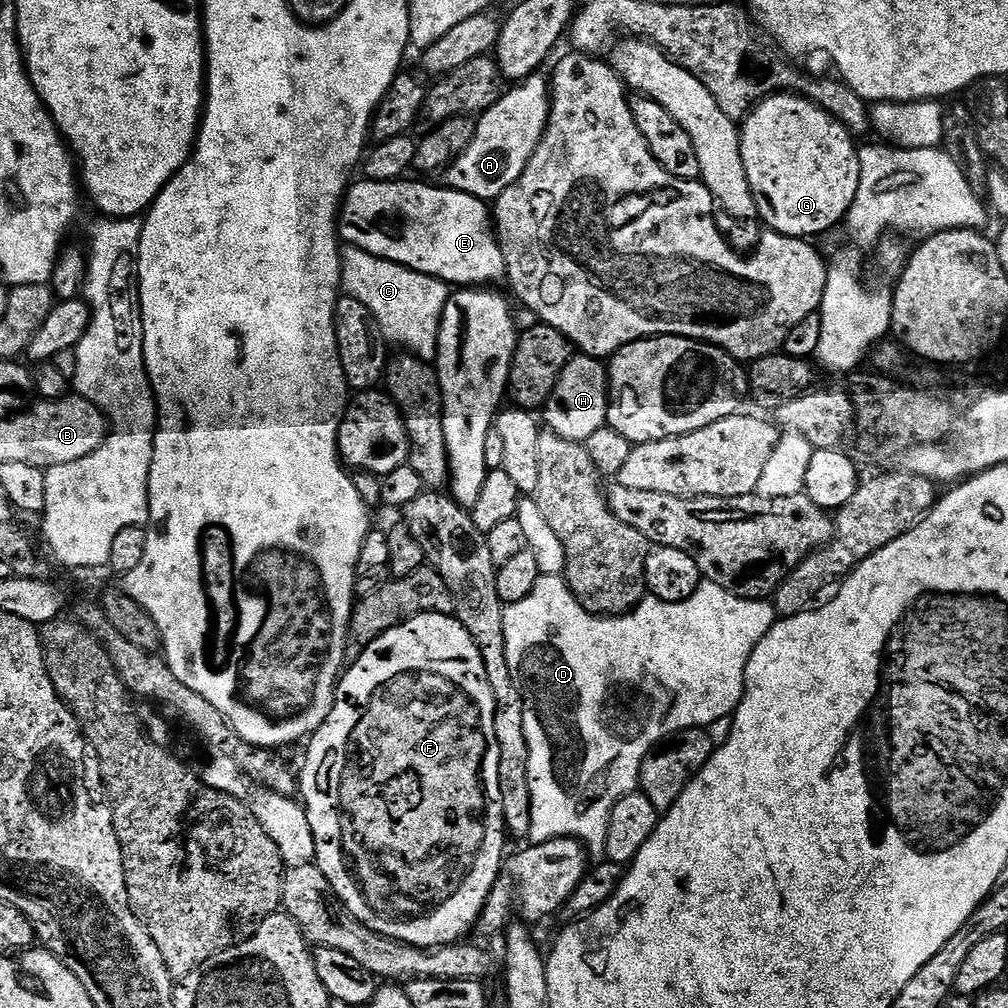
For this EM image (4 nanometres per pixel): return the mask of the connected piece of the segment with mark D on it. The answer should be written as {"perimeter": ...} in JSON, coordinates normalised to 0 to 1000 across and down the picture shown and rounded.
{"perimeter":[[[537,571],[530,585],[526,585],[526,589],[518,593],[518,597],[503,600],[500,604],[502,657],[506,657],[506,669],[518,690],[522,736],[526,740],[524,767],[528,793],[528,818],[524,833],[528,837],[537,837],[564,829],[566,833],[576,834],[588,850],[598,850],[605,808],[618,790],[632,785],[639,753],[646,748],[648,742],[658,738],[672,726],[680,726],[686,722],[700,724],[705,718],[712,716],[712,712],[720,712],[729,707],[730,701],[738,691],[738,670],[744,657],[744,649],[750,644],[750,639],[756,637],[756,633],[765,625],[771,614],[769,602],[761,594],[741,595],[716,585],[716,581],[701,577],[695,578],[686,593],[672,599],[640,593],[620,611],[602,612],[589,611],[582,607],[563,584],[563,576],[560,571]]]}

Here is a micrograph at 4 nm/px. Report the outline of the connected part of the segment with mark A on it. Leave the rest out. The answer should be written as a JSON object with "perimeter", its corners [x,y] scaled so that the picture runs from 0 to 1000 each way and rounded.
{"perimeter":[[[539,74],[525,75],[505,86],[486,109],[472,119],[472,132],[462,149],[444,164],[439,182],[451,190],[461,190],[481,200],[491,200],[522,169],[540,135],[546,106],[546,83]]]}

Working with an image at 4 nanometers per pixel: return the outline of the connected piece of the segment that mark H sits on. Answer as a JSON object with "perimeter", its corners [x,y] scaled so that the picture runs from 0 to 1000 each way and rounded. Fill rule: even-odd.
{"perimeter":[[[568,352],[544,393],[544,399],[538,406],[538,417],[543,428],[563,437],[582,438],[589,427],[598,425],[603,420],[602,364],[592,354]]]}

